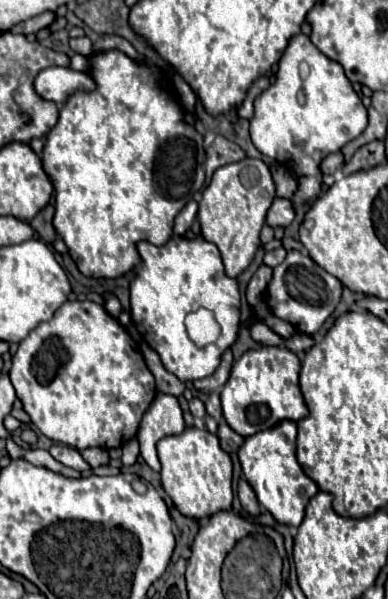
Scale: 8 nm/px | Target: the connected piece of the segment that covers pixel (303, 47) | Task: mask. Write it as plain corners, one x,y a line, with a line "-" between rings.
296,35
288,41
278,61
276,81
256,99
254,107
256,113
250,119
252,143
260,153
276,159
296,175
298,189
292,197
296,205
304,205
320,193
320,161
356,139
368,123
366,107
352,89
344,69
328,61
306,35

